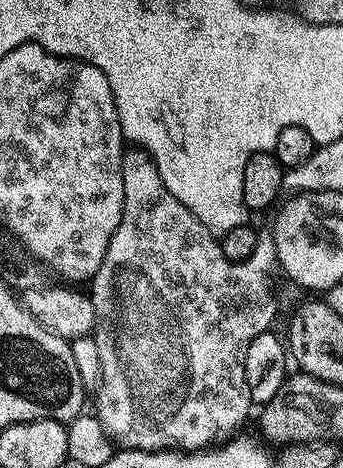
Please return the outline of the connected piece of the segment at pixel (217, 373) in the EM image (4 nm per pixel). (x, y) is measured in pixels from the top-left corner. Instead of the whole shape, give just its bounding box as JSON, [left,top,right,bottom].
[89,149,276,451]

